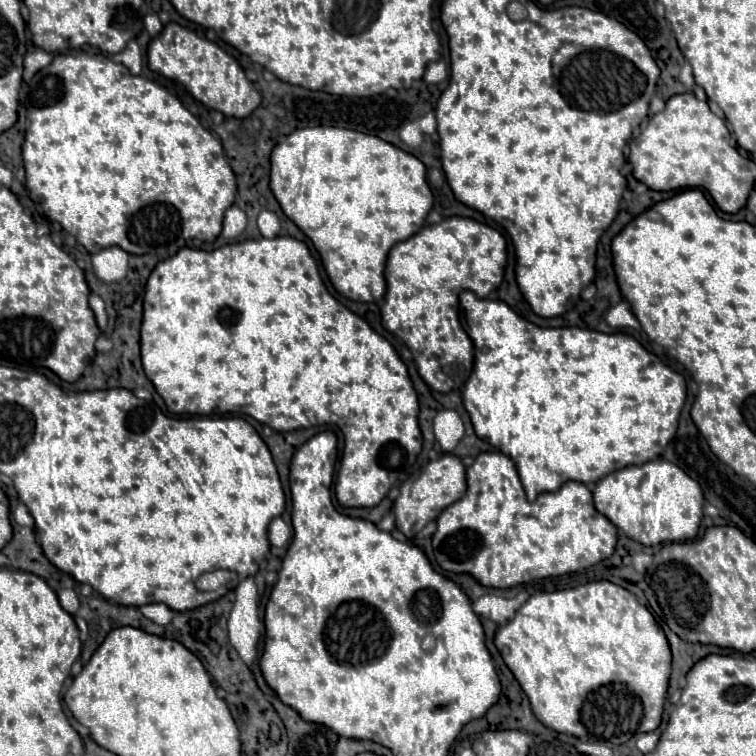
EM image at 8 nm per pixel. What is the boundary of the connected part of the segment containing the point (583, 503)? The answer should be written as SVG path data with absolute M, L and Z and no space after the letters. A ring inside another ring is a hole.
M487 451L487 453L481 453L475 457L473 465L467 467L467 491L465 495L455 501L453 505L449 505L439 517L437 517L437 531L431 539L433 543L433 549L435 549L435 561L437 565L447 571L447 573L467 573L471 577L475 577L481 585L485 587L495 587L495 589L509 589L509 587L515 587L515 585L523 585L523 583L531 583L531 581L537 581L537 579L545 579L545 577L559 577L559 575L565 575L565 573L573 573L573 571L581 571L581 569L587 569L591 565L597 565L599 561L607 559L613 555L613 549L615 549L615 543L617 543L617 529L609 523L607 517L603 517L599 511L595 511L593 507L593 497L591 497L591 491L583 485L583 483L577 483L577 481L567 481L559 491L555 493L541 493L533 505L525 499L525 493L523 493L523 485L519 481L519 475L517 475L517 469L513 465L513 461L499 453L499 451Z

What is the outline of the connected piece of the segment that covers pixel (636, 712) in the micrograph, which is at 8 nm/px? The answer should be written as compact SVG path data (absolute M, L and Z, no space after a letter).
M597 581L597 583L579 585L575 589L563 589L563 591L553 591L553 593L535 593L535 595L531 595L521 605L521 609L517 611L517 615L507 625L503 625L503 627L497 629L497 633L495 633L495 645L497 645L497 649L499 649L499 653L501 653L503 661L505 661L505 665L511 669L511 673L519 681L521 689L529 697L529 703L531 703L531 709L533 709L535 717L545 727L549 727L553 731L569 733L573 737L579 737L579 739L591 741L591 743L621 745L621 743L627 743L637 733L655 731L659 727L659 723L661 723L661 713L663 713L663 703L665 703L665 693L667 693L669 673L671 673L669 643L665 639L663 629L657 625L657 621L647 611L647 607L641 605L635 599L633 593L629 593L627 589L623 589L619 585L613 585L609 581Z

